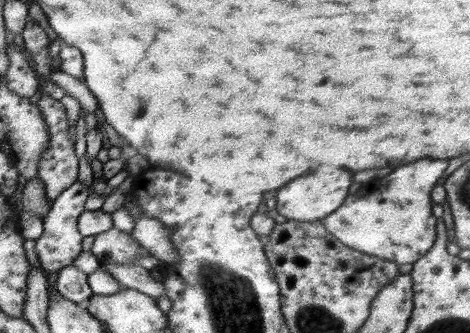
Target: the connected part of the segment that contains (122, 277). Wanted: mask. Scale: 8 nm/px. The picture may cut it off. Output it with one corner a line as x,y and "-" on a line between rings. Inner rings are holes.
106,264
104,269
110,271
110,275
121,284
121,288
139,290
142,294
152,298
166,296
163,281
154,280
148,269
134,264

